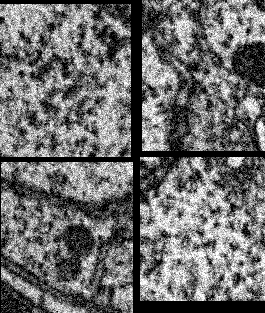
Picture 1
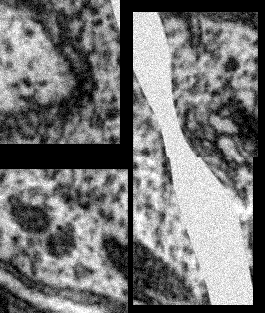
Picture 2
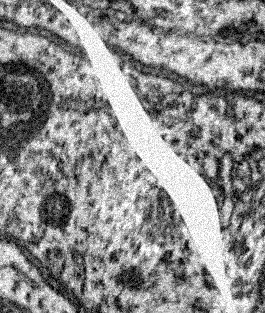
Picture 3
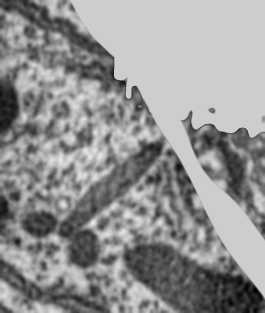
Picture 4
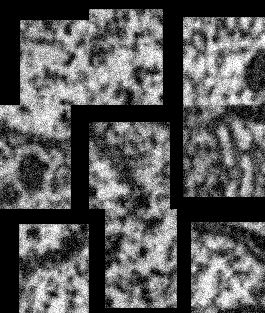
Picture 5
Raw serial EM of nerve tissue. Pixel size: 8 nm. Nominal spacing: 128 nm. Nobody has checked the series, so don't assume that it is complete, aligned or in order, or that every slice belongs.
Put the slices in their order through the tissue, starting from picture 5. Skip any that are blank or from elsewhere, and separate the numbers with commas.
5, 1, 2, 4, 3

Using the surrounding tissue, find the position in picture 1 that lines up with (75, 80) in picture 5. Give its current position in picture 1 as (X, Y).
(182, 126)

